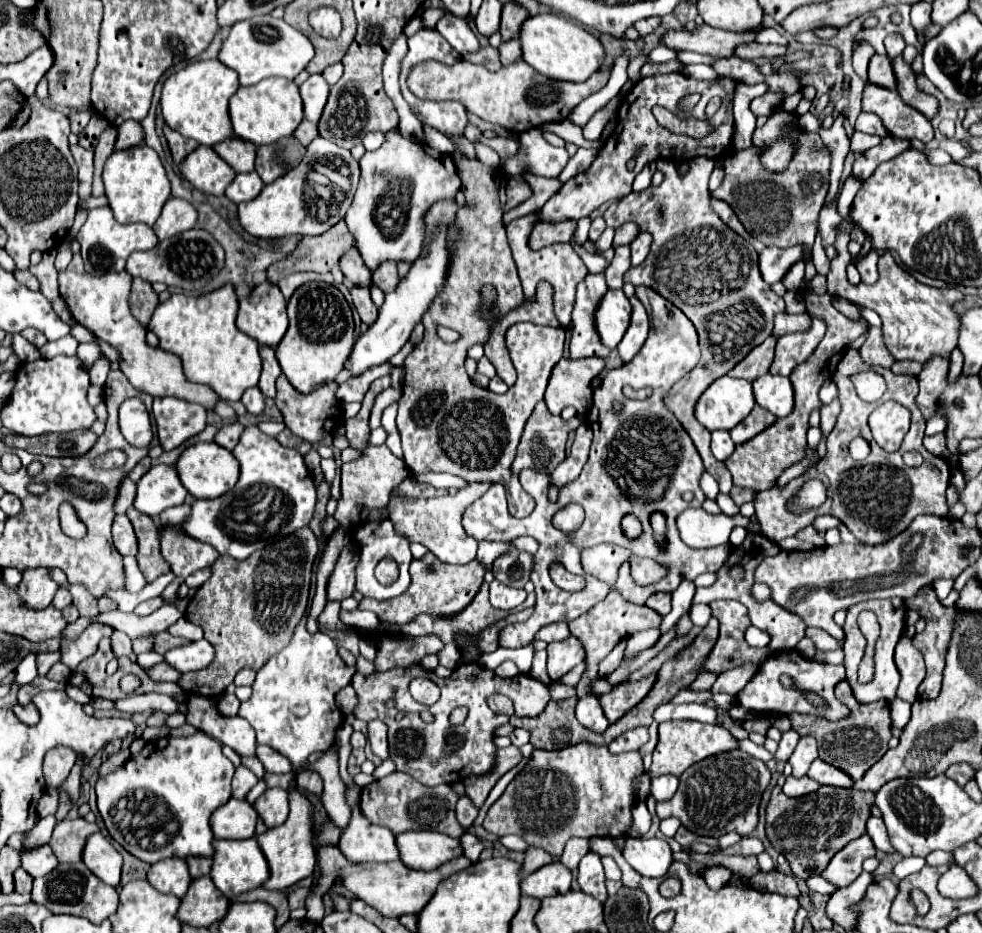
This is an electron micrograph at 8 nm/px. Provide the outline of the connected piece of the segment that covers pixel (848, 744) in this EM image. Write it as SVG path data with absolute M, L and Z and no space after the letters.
M840 681L835 687L835 694L850 707L850 719L838 721L838 723L830 723L826 719L814 719L810 721L808 715L798 715L792 713L790 721L792 721L792 729L796 729L800 735L814 735L814 739L818 741L818 749L820 749L820 759L846 771L852 779L860 779L886 751L888 751L888 741L892 737L890 727L890 709L886 701L876 701L876 703L858 703L852 695L852 689L848 685L848 681Z

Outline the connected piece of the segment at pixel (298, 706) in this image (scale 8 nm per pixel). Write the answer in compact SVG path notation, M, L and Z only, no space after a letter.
M302 617L294 639L278 655L274 655L256 675L252 697L240 705L238 717L246 719L258 737L258 745L268 745L284 755L294 771L304 769L308 755L324 751L334 743L336 729L342 723L342 713L334 703L338 689L346 687L356 673L356 667L346 667L338 655L334 641L326 633L310 635Z

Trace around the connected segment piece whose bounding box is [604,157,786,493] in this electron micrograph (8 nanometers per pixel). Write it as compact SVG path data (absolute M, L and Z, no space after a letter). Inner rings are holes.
M696 157L690 161L686 177L678 175L671 159L658 159L656 167L664 173L662 185L648 187L638 193L632 191L624 199L618 199L606 209L604 219L608 227L620 227L626 221L634 221L640 225L640 231L652 233L654 241L650 257L638 267L630 267L624 275L624 283L656 289L686 313L700 335L702 359L670 389L666 403L690 433L706 471L718 481L720 493L730 493L730 471L710 453L710 431L694 417L694 405L718 377L726 375L772 333L774 315L786 311L786 305L784 299L778 297L762 279L758 253L736 231L726 227L712 209L708 177L714 171L714 161L708 157ZM728 285L740 287L730 289Z

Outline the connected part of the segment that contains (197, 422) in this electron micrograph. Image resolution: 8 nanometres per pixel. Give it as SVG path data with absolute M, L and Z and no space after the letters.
M156 397L154 417L164 451L172 451L206 427L206 409L176 397Z

